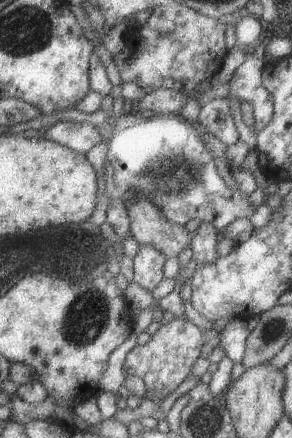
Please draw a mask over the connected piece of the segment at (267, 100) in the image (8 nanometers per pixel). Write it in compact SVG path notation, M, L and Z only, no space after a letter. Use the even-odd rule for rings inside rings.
M253 55L246 57L244 63L237 68L230 80L230 96L227 99L237 98L243 106L249 102L254 110L256 130L263 130L271 124L274 117L274 96L264 85L263 58Z

